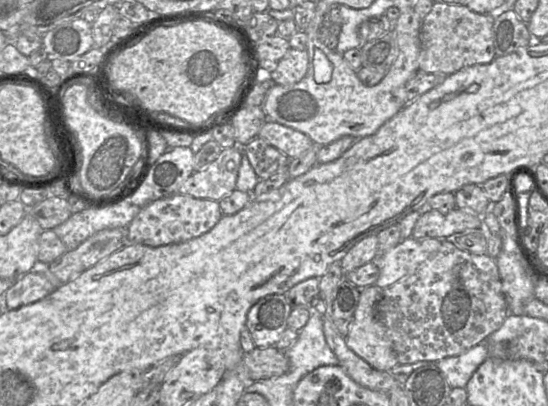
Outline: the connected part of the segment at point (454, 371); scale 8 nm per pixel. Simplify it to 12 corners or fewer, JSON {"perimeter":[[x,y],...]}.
{"perimeter":[[485,342],[438,361],[398,364],[390,373],[410,375],[436,366],[451,388],[466,388],[488,358]]}

